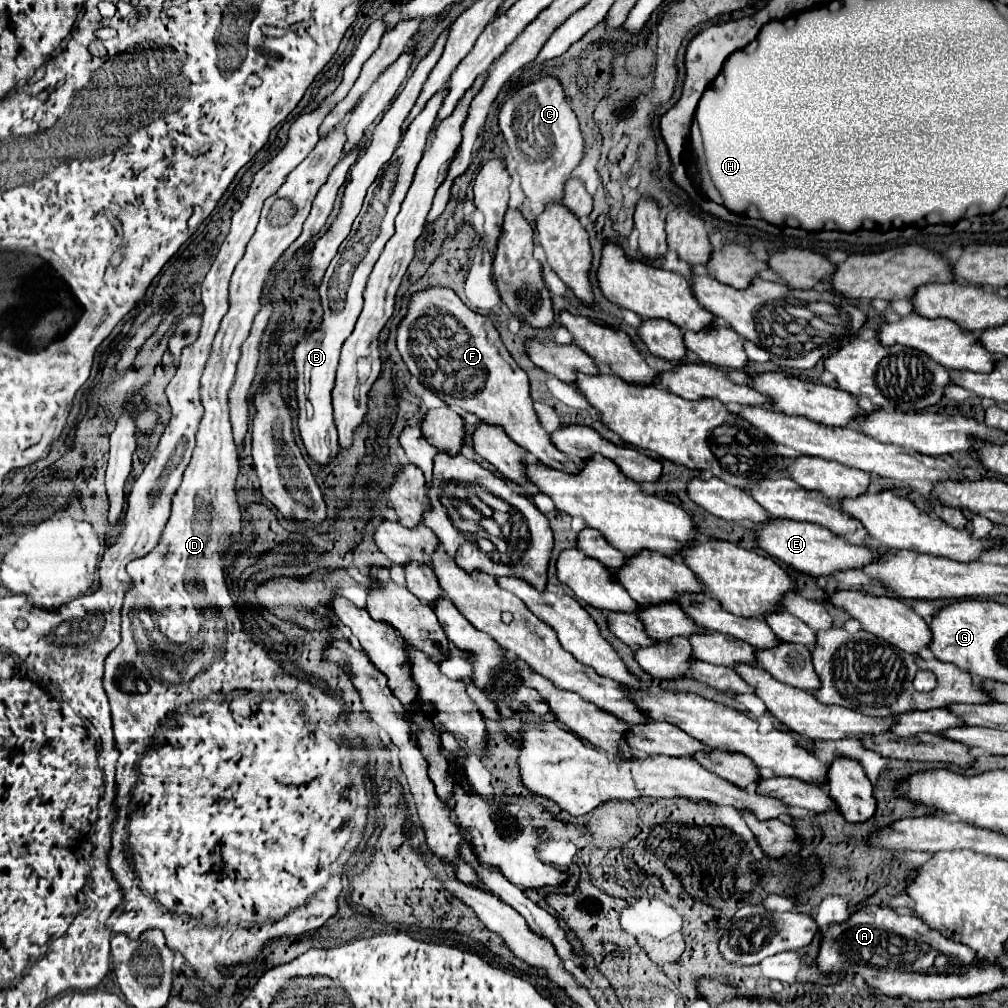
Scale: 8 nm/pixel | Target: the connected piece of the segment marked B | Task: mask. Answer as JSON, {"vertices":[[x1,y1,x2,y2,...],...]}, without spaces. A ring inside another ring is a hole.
{"vertices":[[442,88,438,94,434,94,424,110,412,120,408,130,402,136,400,146,396,148,394,156,384,164,384,170,380,170,376,182,368,188,368,194,364,198,364,206,360,214,356,216,350,234,340,244,338,254,326,268,326,274,320,284,320,296,322,296,322,308,324,308,324,320,322,326,306,336,294,350,294,362,296,362,296,402,298,402,298,430,304,442,304,448,308,456,312,456,320,464,330,464,334,456,338,454,338,432,334,422,334,406,332,406,332,388,336,380,336,368,340,360,340,348,344,340,352,334,354,324,362,312,362,294,366,290,368,276,372,272,372,266,376,264,376,258,382,254,386,242,394,234,394,218,400,212,400,206,404,202,404,194,408,192,414,170,422,158,422,152,426,148,426,138,430,128,434,126,440,106,446,98,448,90]]}

